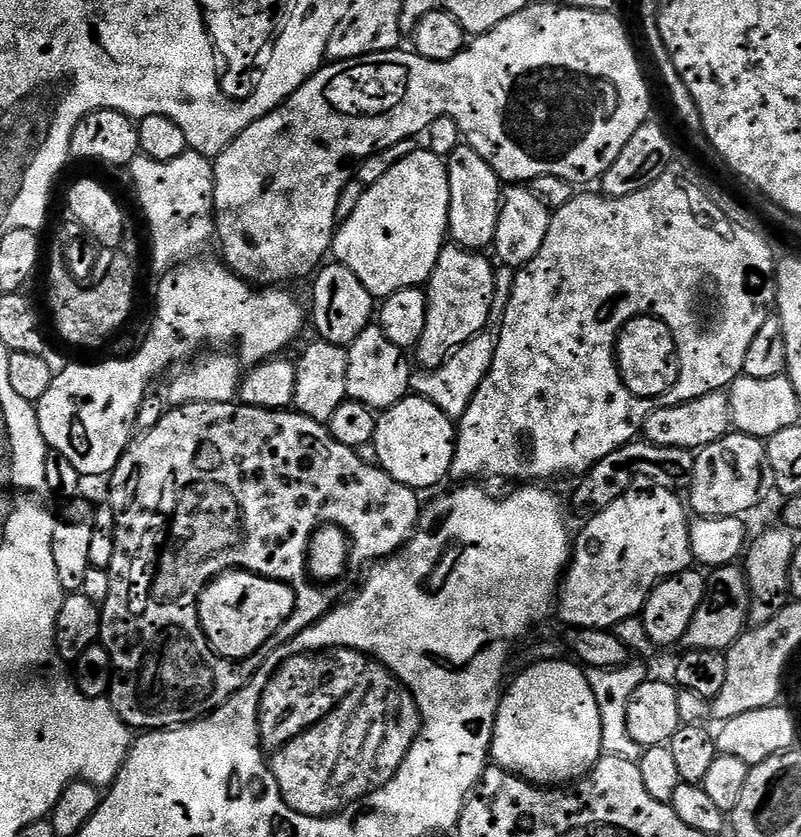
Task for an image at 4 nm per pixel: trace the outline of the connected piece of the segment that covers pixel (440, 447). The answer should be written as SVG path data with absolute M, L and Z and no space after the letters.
M409 394L376 417L372 443L378 450L378 467L394 482L417 490L449 479L456 453L457 425L425 396Z

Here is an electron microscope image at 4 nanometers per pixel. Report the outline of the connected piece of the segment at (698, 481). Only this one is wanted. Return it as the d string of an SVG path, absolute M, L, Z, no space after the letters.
M732 430L718 442L699 449L695 457L692 484L686 489L686 500L697 517L743 517L744 512L763 502L768 488L770 492L772 471L768 449L759 436L747 436L745 432Z

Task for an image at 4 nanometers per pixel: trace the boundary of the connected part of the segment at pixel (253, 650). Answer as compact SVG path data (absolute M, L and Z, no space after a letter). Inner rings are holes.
M230 571L217 576L210 585L210 596L224 613L213 620L205 619L202 627L208 635L208 643L212 645L217 656L229 658L247 658L257 655L267 640L271 641L278 634L278 630L294 614L298 606L300 590L290 590L278 578L260 576L256 572ZM236 604L236 612L228 612Z

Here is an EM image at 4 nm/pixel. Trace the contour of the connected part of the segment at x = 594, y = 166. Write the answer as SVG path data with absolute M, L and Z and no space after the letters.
M529 3L518 14L506 18L506 22L498 22L494 30L483 32L475 37L458 55L446 62L427 60L417 56L415 51L397 50L395 52L379 52L353 60L338 60L328 62L321 67L309 80L299 88L294 95L276 108L270 114L258 118L226 150L214 160L214 219L216 222L215 239L220 240L224 247L223 263L229 270L243 280L256 286L284 286L287 280L300 280L303 276L311 277L325 263L332 250L332 237L338 227L340 199L344 196L344 187L353 183L354 166L361 160L381 152L383 148L394 146L403 140L411 140L427 133L434 121L443 116L454 118L460 127L460 135L466 141L467 147L478 150L482 158L495 170L497 176L504 182L527 182L534 178L542 178L542 174L554 174L558 178L568 180L574 186L599 181L600 177L610 170L614 158L622 154L622 146L634 138L634 130L638 126L649 123L648 111L652 108L652 100L648 97L648 84L644 81L644 72L640 69L640 60L632 49L632 40L619 20L619 15L610 12L595 12L594 10L578 10L556 4Z

